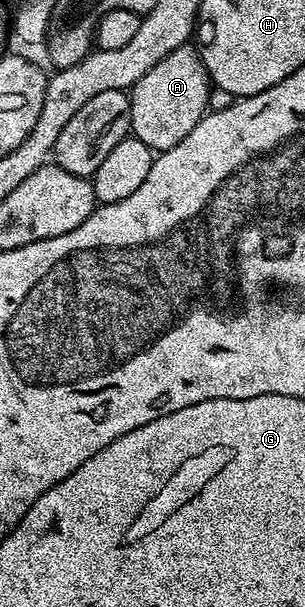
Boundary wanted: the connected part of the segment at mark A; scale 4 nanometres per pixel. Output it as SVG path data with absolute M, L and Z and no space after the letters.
M191 42L183 43L170 53L170 57L162 57L162 61L142 77L142 81L130 88L132 99L129 98L127 104L131 134L153 152L169 151L208 114L209 90L208 70L200 59L199 50Z

